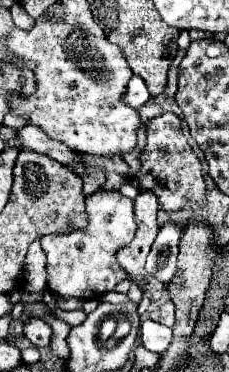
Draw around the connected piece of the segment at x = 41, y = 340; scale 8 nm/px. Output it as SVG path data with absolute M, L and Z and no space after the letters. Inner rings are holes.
M29 319L29 323L23 325L23 335L35 345L35 347L47 347L51 341L51 327L43 319Z

